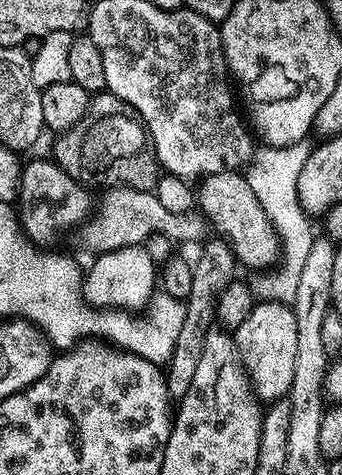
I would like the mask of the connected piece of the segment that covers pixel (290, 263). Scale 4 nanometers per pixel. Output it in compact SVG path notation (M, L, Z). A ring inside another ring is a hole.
M306 137L289 146L265 145L260 148L264 150L257 149L255 151L246 170L250 188L254 188L254 196L258 196L258 204L262 204L262 212L266 212L266 216L270 216L270 224L274 224L274 228L278 232L282 249L282 263L279 269L270 273L257 273L253 277L256 279L251 279L250 282L252 293L256 295L257 299L265 302L291 304L294 295L298 293L298 279L302 273L302 267L306 265L306 255L310 253L314 241L313 219L302 208L302 204L298 200L298 176L302 173L302 164L306 164L306 160L314 148L312 141L311 137Z

